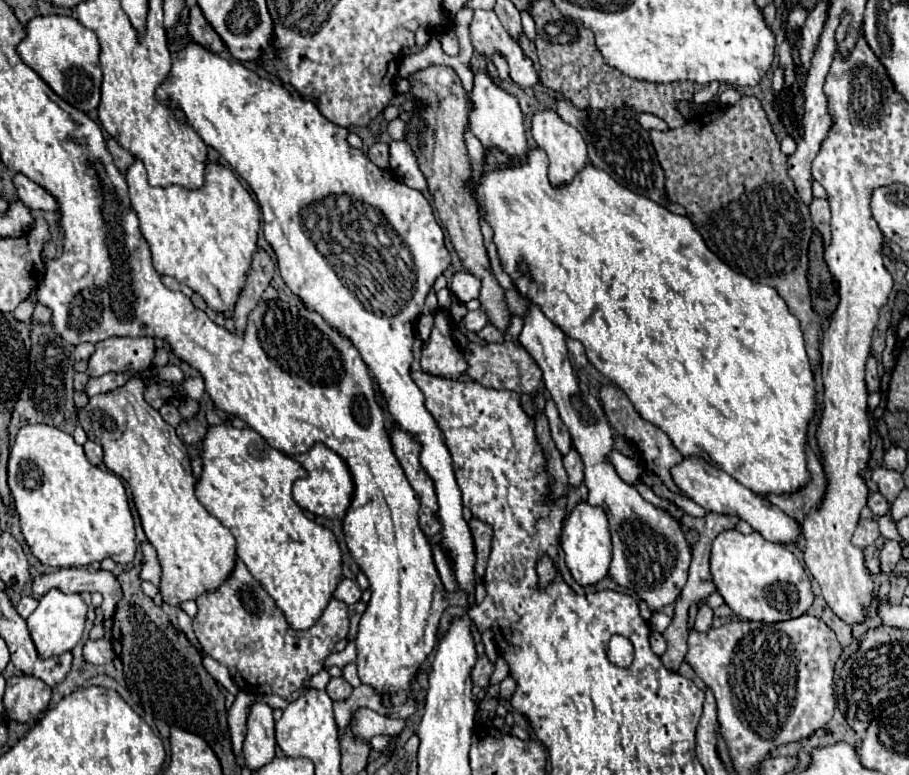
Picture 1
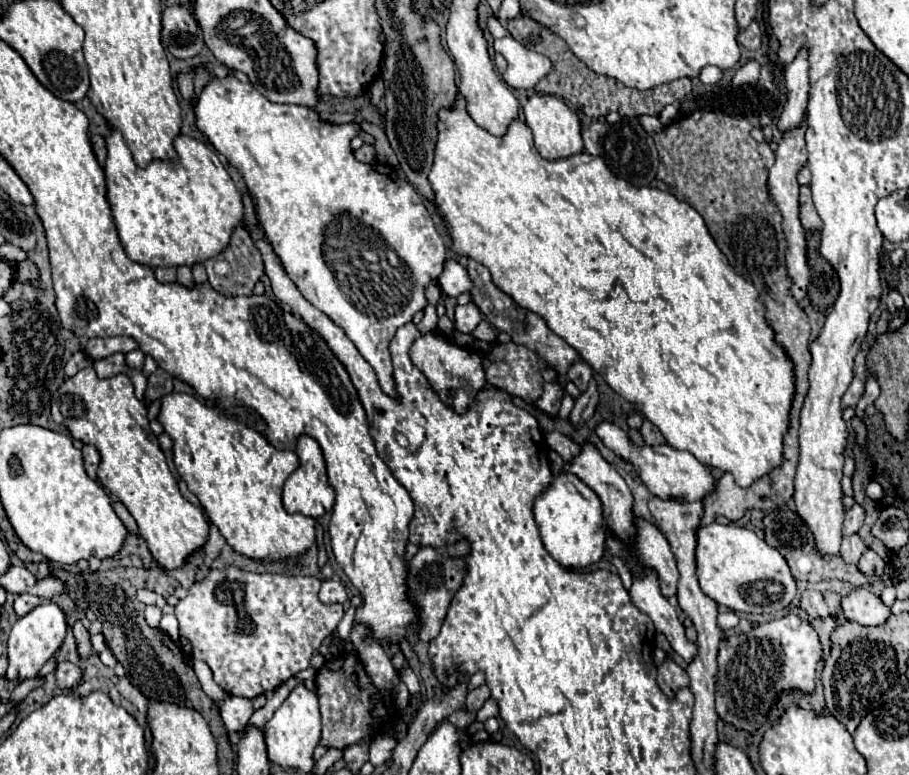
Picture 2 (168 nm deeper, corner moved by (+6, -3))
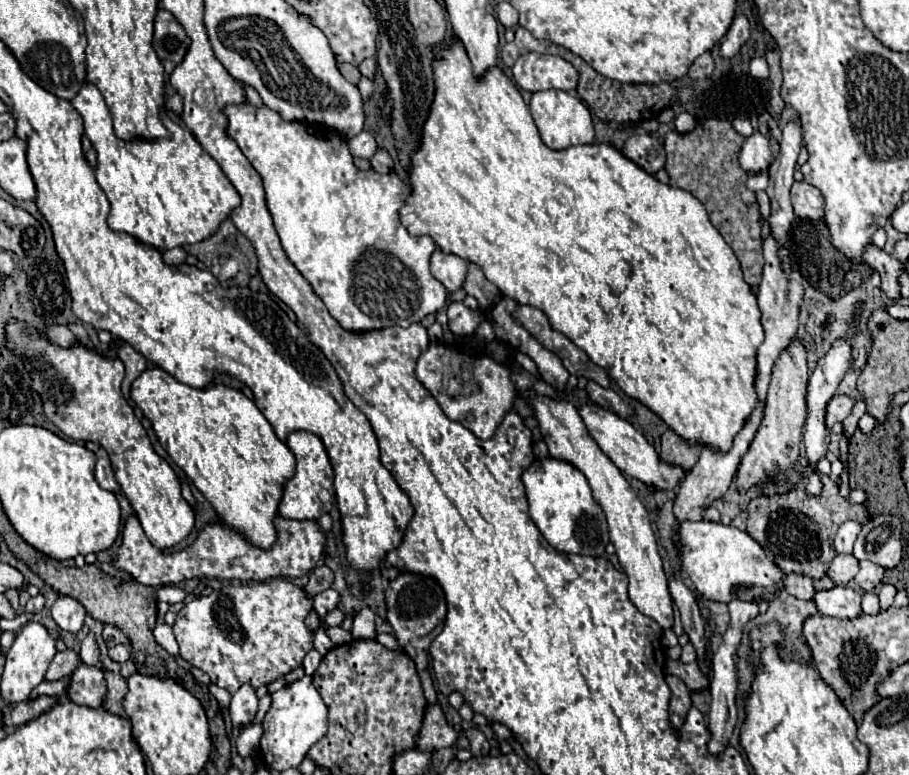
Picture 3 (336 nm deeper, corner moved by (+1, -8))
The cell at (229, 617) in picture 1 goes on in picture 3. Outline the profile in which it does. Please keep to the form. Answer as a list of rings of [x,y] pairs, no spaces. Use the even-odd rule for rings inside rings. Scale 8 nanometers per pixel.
[[[276,578],[276,580],[270,580],[270,582],[266,582],[266,584],[254,584],[254,582],[250,582],[250,584],[242,584],[242,582],[240,582],[240,584],[238,584],[238,582],[232,582],[232,584],[228,584],[228,592],[212,592],[210,596],[200,596],[200,598],[190,600],[190,602],[176,614],[176,622],[174,622],[172,628],[174,628],[176,640],[178,640],[178,644],[180,644],[180,656],[182,656],[186,662],[190,662],[192,666],[196,666],[196,668],[200,668],[202,672],[206,672],[206,674],[210,676],[212,684],[216,684],[216,686],[220,686],[220,688],[226,688],[230,694],[234,694],[242,684],[252,684],[254,688],[260,688],[262,684],[270,684],[270,682],[278,680],[280,676],[284,676],[286,672],[290,672],[292,668],[296,668],[296,666],[302,664],[302,658],[306,656],[308,650],[312,650],[312,640],[314,640],[312,634],[308,632],[308,628],[304,626],[304,616],[310,612],[310,606],[312,606],[312,598],[308,598],[302,588],[294,586],[290,580],[284,580],[284,578]]]

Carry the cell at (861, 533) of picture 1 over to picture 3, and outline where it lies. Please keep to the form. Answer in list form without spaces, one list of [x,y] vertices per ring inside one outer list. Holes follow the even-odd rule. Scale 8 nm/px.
[[[840,554],[832,560],[830,570],[828,570],[828,578],[834,584],[848,584],[858,572],[858,560],[852,554]]]

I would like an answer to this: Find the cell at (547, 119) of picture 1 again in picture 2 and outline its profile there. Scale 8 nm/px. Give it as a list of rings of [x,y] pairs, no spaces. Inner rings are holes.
[[[531,95],[527,105],[523,107],[525,111],[525,123],[533,131],[535,137],[535,147],[541,157],[549,161],[557,161],[561,157],[571,157],[573,153],[583,151],[583,139],[581,139],[581,123],[579,117],[563,103],[559,97],[553,95]]]

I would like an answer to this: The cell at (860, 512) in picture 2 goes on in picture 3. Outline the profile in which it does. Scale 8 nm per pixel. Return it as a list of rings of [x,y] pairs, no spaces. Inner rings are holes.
[[[844,522],[838,528],[838,532],[834,536],[834,550],[836,550],[836,554],[850,554],[852,552],[852,544],[854,544],[860,528],[862,526],[858,522]]]

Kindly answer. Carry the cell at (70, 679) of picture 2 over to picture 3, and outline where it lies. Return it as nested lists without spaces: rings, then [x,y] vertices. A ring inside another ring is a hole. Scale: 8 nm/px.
[[[80,664],[72,674],[72,684],[68,698],[76,704],[84,704],[90,708],[100,708],[106,698],[106,680],[104,672],[86,664]]]

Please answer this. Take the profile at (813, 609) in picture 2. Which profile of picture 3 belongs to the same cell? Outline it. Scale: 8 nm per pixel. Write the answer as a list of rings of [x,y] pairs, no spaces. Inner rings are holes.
[[[786,574],[784,576],[784,590],[800,600],[812,600],[814,598],[814,586],[812,578],[806,578],[802,574]]]

